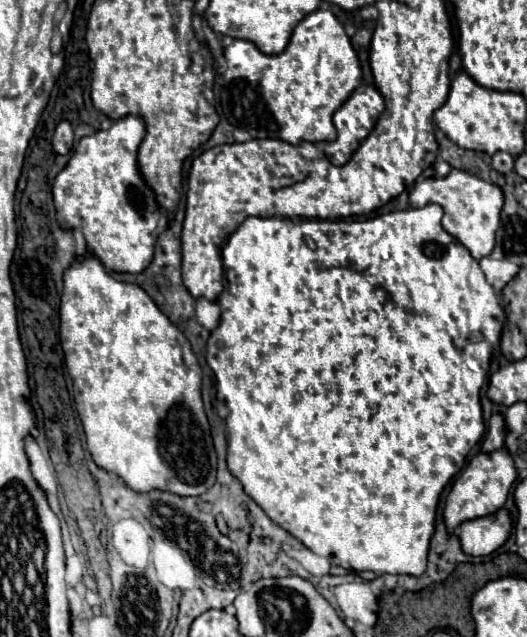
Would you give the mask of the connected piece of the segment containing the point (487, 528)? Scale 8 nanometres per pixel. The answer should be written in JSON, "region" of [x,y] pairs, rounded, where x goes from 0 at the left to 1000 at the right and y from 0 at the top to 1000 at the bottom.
{"region":[[[962,799],[935,808],[894,815],[871,824],[867,843],[886,871],[928,871],[947,862],[970,837],[970,812]]]}

